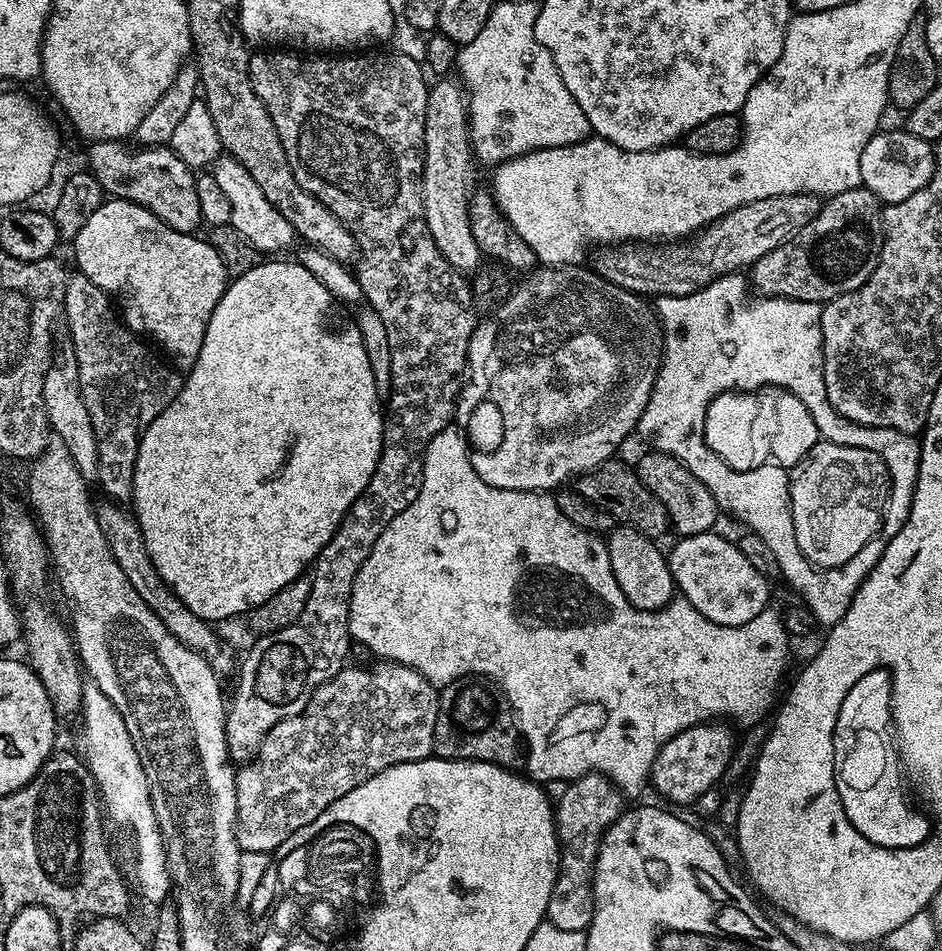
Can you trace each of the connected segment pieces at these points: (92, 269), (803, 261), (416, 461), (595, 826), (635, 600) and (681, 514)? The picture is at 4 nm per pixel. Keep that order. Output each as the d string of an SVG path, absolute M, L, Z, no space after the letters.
M117 198L105 199L98 206L98 210L94 210L94 214L90 214L90 219L86 222L86 226L82 226L82 230L75 238L74 247L76 247L76 262L81 270L88 275L88 280L92 284L97 284L100 288L105 288L108 292L117 292L118 297L122 298L123 304L130 306L132 311L131 319L132 324L136 324L137 328L150 328L155 332L156 338L165 340L169 348L173 352L181 354L192 361L196 358L197 354L202 350L202 342L206 338L206 326L204 320L210 322L210 314L214 314L214 306L218 306L218 302L222 298L222 294L228 289L230 283L230 273L227 266L224 264L223 258L218 254L218 250L207 239L199 240L199 235L189 234L187 232L176 232L169 228L164 221L160 220L149 208L134 201L123 200Z
M863 186L823 201L820 213L750 269L750 284L764 298L830 301L868 283L880 260L882 204Z
M414 404L412 408L408 408L408 412L396 412L396 416L386 416L384 441L380 447L380 457L374 470L374 474L378 474L378 476L372 476L374 486L371 487L374 488L374 496L370 496L364 502L358 502L358 506L352 506L348 515L344 517L344 521L337 526L336 533L332 535L330 542L326 542L326 546L314 561L316 572L311 573L312 589L310 590L310 598L314 604L312 608L322 618L322 624L330 624L330 626L328 626L328 632L324 634L324 654L320 654L320 658L314 662L314 670L310 668L308 660L302 660L302 666L308 668L308 672L314 672L314 676L310 676L310 682L316 682L319 688L345 667L346 659L349 656L350 642L342 642L338 638L342 638L342 634L350 634L346 610L350 610L354 578L358 578L358 570L362 570L362 562L366 562L366 558L370 558L370 550L374 550L374 542L378 542L378 538L386 530L388 523L398 514L402 514L402 510L406 510L406 506L410 506L410 502L414 502L414 498L418 498L420 493L424 477L423 455L425 449L421 448L420 444L416 444L416 440L431 440L433 436L439 434L441 428L449 427L453 423L452 418L454 418L453 410L432 408L432 420L428 420L428 416L424 416L424 408L415 408Z
M581 776L579 780L573 780L568 788L554 804L556 817L556 841L560 843L560 868L556 872L554 890L550 894L548 903L547 923L558 926L558 930L574 930L587 933L592 921L592 869L596 866L596 852L600 848L600 837L605 835L609 825L620 816L622 811L621 793L611 780L605 780L603 776Z
M621 523L620 528L613 530L609 536L606 536L608 545L608 553L610 554L610 562L612 563L612 576L620 586L620 592L625 596L627 603L632 604L636 608L641 608L643 612L654 612L658 608L663 608L669 603L674 596L674 581L672 579L672 570L668 567L668 556L660 553L660 548L653 537L647 533L635 528L630 523Z
M648 450L648 453L640 461L635 461L634 467L640 480L654 494L654 498L658 498L658 502L666 510L668 523L674 532L676 528L675 535L677 537L702 534L713 531L717 527L718 505L714 494L710 494L708 487L696 478L682 461L674 456L668 456L665 452Z

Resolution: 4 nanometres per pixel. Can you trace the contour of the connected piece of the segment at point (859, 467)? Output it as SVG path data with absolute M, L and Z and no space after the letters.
M821 439L792 474L794 532L808 560L836 569L880 533L884 520L876 508L884 504L884 468L880 468L874 450L847 448Z

